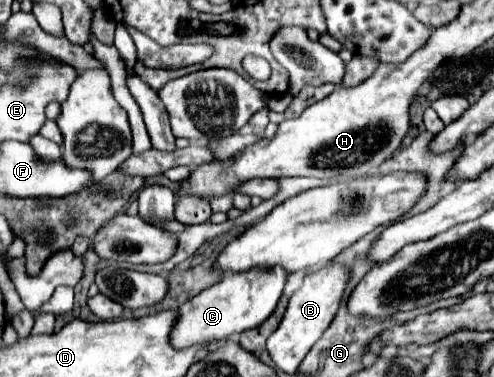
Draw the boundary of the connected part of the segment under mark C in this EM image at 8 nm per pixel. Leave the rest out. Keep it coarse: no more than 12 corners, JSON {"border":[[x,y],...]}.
{"border":[[283,268],[225,274],[179,306],[171,346],[213,344],[263,324]]}

